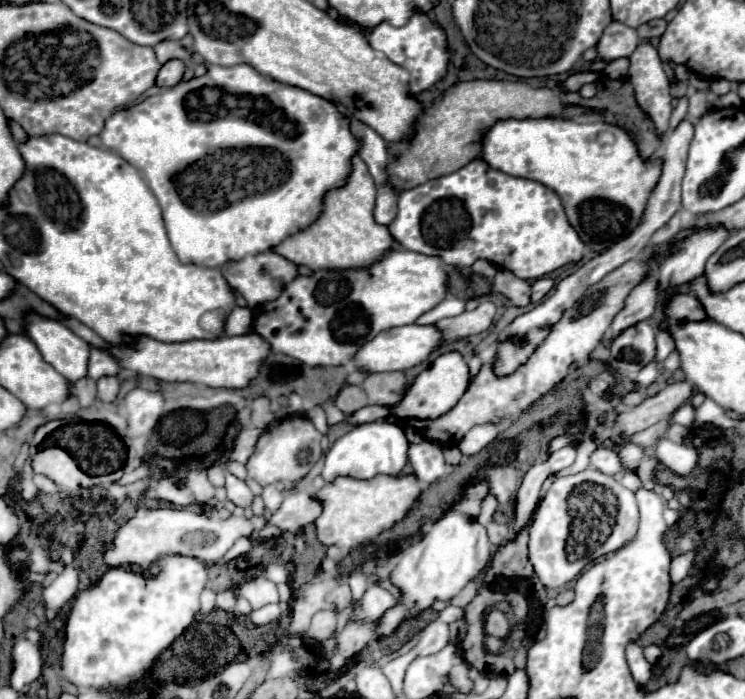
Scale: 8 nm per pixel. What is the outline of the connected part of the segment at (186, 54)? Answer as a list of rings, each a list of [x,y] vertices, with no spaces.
[[[162,41],[154,47],[154,53],[156,53],[156,59],[164,65],[166,61],[170,59],[182,59],[182,61],[188,61],[190,59],[190,51],[182,49],[178,41]]]

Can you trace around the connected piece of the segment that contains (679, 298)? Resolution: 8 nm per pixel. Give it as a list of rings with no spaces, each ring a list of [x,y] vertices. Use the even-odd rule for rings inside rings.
[[[676,293],[664,305],[664,313],[678,321],[700,321],[706,319],[706,311],[702,309],[700,301],[690,293]]]

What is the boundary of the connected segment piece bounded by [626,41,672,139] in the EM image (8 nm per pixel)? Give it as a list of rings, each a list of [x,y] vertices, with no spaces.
[[[640,41],[636,51],[630,55],[630,69],[626,77],[634,85],[640,109],[652,119],[656,135],[660,139],[666,137],[668,119],[672,113],[672,97],[670,83],[656,47],[652,47],[648,41]]]

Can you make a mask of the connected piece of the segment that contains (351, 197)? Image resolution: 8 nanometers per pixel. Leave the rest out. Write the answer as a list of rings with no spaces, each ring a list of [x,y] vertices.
[[[354,155],[346,183],[324,193],[320,215],[304,229],[288,235],[272,251],[290,259],[296,265],[314,269],[350,269],[354,265],[372,265],[388,251],[392,237],[386,227],[374,223],[372,209],[376,201],[376,183],[372,181],[364,161]]]

